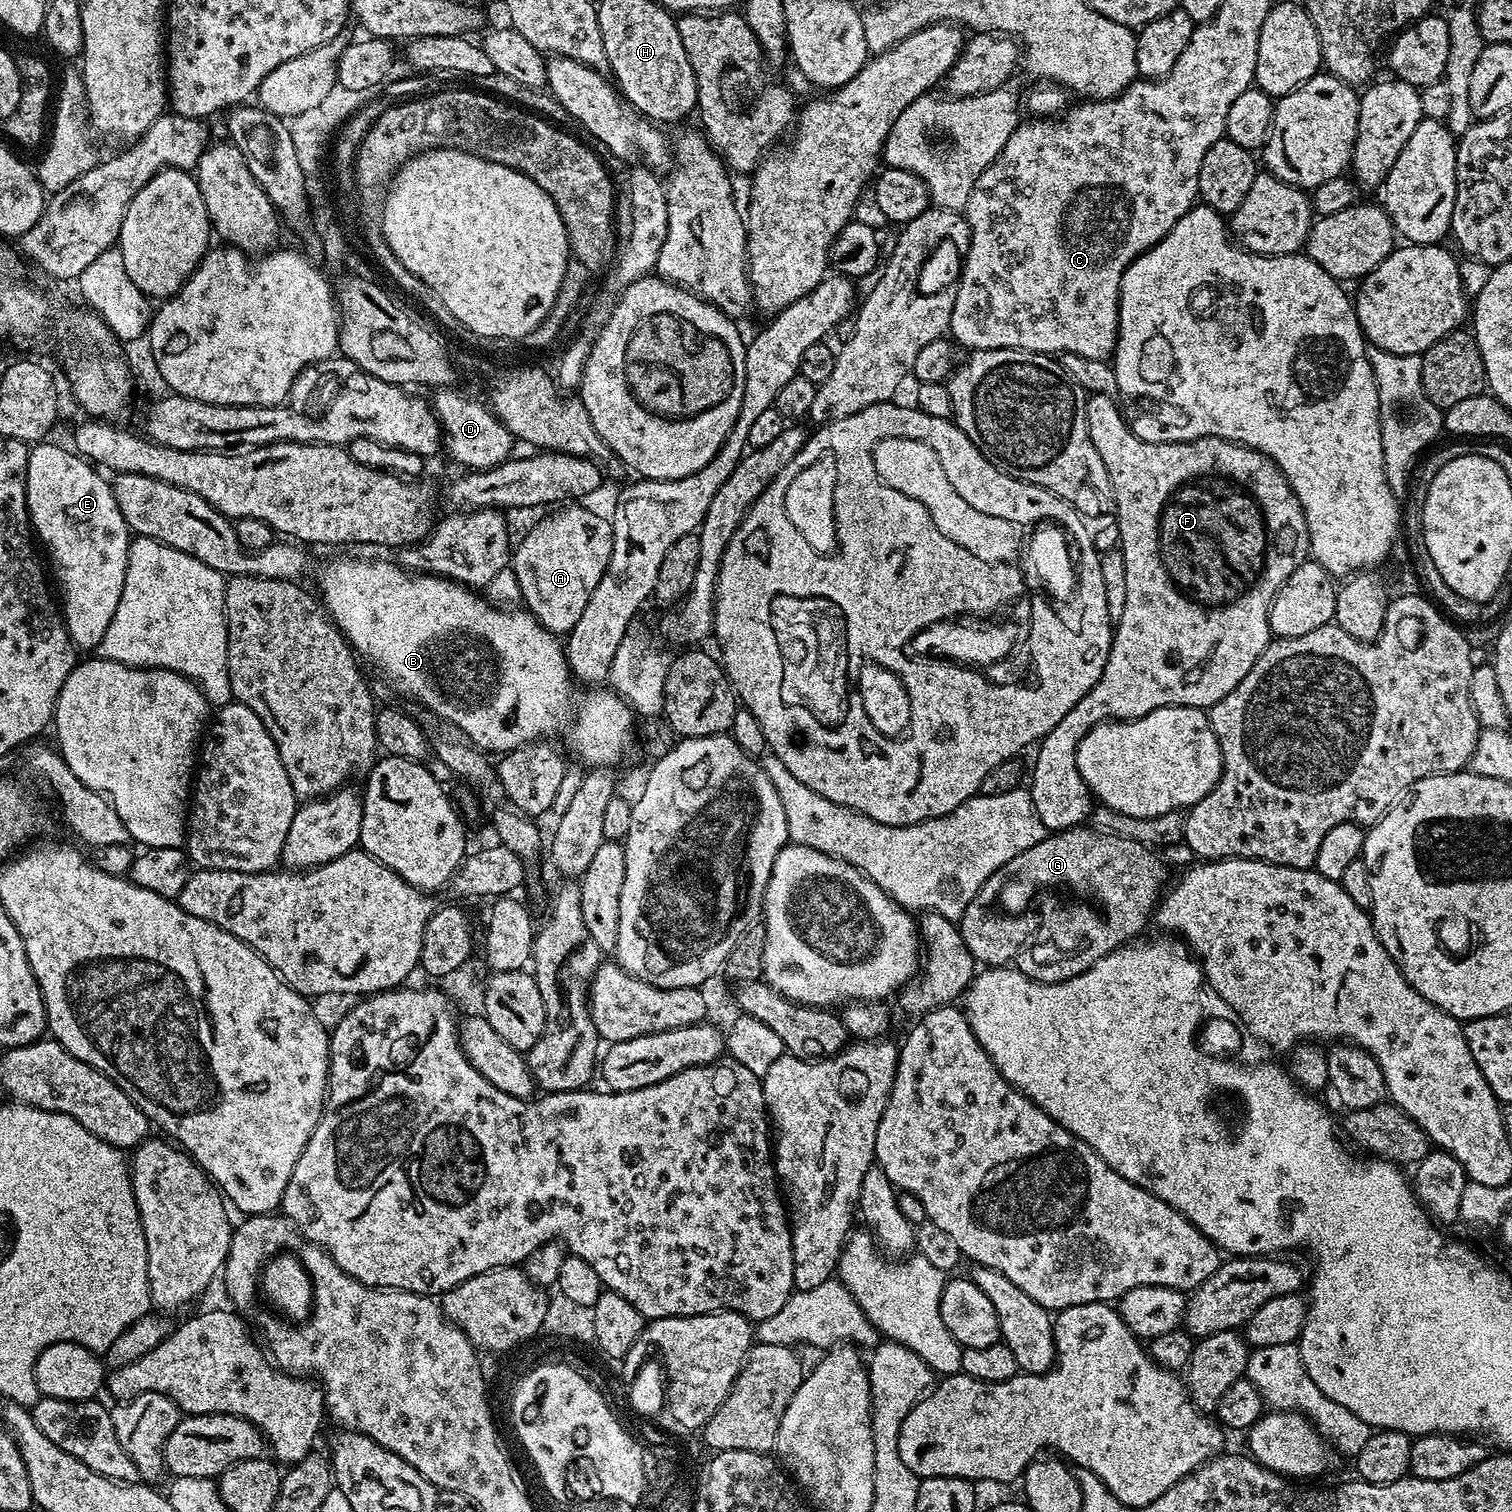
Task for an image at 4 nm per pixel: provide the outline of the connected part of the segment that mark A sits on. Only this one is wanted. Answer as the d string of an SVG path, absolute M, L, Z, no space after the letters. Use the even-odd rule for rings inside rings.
M568 507L538 521L510 556L510 572L516 575L523 607L553 634L567 634L578 622L586 602L590 602L590 594L594 594L594 586L606 574L612 553L611 523L588 508Z

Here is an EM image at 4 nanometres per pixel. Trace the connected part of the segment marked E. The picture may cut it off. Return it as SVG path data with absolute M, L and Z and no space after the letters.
M37 443L28 454L28 473L24 479L28 518L35 539L42 548L44 543L44 548L48 551L47 563L50 565L51 575L54 580L56 575L56 580L60 583L58 600L62 605L64 625L73 644L80 650L96 650L106 634L106 626L110 626L110 618L114 618L114 610L118 610L118 598L122 598L122 586L126 582L128 565L130 529L122 518L122 510L118 510L111 483L107 479L104 481L99 476L101 473L83 456L48 443Z

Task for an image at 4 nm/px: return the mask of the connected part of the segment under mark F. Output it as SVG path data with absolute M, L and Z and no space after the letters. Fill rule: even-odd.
M1088 396L1086 406L1086 422L1090 430L1090 442L1094 442L1094 450L1098 450L1098 458L1106 466L1106 474L1112 483L1112 493L1116 499L1116 527L1120 534L1118 545L1120 553L1126 558L1126 607L1122 610L1122 618L1115 621L1114 635L1112 637L1112 649L1106 658L1106 666L1099 669L1094 686L1076 703L1074 710L1058 722L1044 735L1035 749L1036 761L1032 764L1032 784L1030 791L1036 817L1042 822L1042 826L1049 833L1064 832L1067 828L1075 828L1083 825L1084 820L1093 815L1094 797L1086 782L1078 772L1078 764L1075 762L1075 754L1079 742L1090 729L1104 721L1132 721L1158 710L1159 707L1180 705L1182 707L1196 707L1207 710L1217 704L1258 662L1258 658L1268 649L1272 631L1268 625L1268 611L1272 600L1276 597L1276 589L1298 570L1298 566L1304 560L1309 559L1308 527L1302 506L1298 498L1292 492L1292 488L1286 482L1286 478L1280 472L1280 467L1266 454L1258 450L1248 448L1244 444L1235 444L1232 440L1223 440L1217 436L1207 436L1197 440L1186 442L1174 442L1173 444L1151 444L1142 442L1131 430L1129 421L1120 417L1120 408L1117 401L1110 396Z

